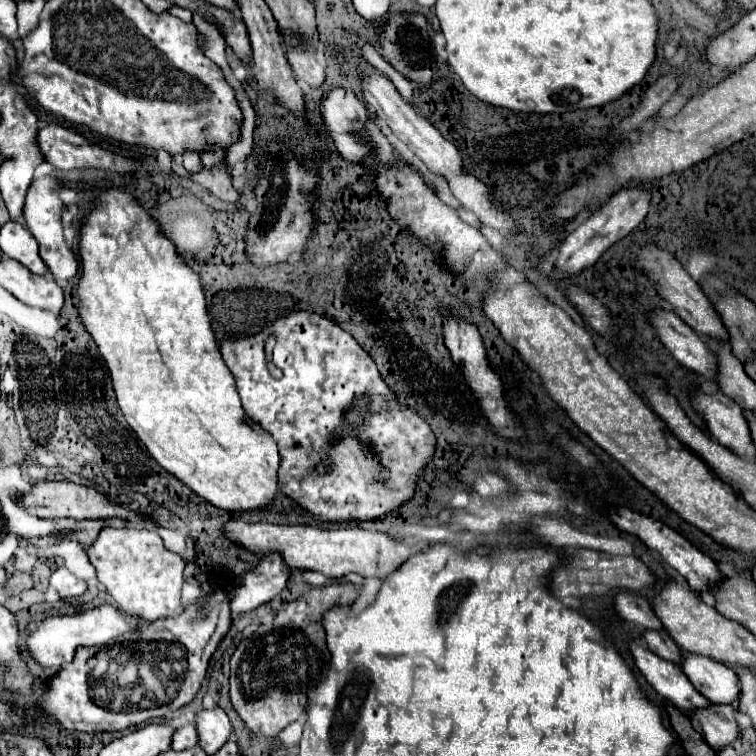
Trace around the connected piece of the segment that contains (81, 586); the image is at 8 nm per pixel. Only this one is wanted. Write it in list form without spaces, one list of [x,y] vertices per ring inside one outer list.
[[[65,566],[57,568],[51,576],[51,586],[59,592],[61,598],[71,598],[71,596],[81,596],[87,590],[87,582],[73,576]]]

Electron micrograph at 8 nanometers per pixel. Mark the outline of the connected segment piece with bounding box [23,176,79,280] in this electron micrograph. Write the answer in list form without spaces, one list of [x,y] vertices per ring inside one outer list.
[[[43,176],[39,180],[33,180],[27,198],[25,198],[25,224],[27,228],[33,232],[35,240],[39,242],[39,254],[43,258],[43,262],[49,266],[49,272],[53,278],[63,278],[63,280],[71,280],[77,270],[79,270],[79,260],[73,254],[71,248],[67,248],[65,244],[65,236],[63,236],[63,208],[65,204],[59,198],[61,192],[61,180],[53,178],[53,176]]]

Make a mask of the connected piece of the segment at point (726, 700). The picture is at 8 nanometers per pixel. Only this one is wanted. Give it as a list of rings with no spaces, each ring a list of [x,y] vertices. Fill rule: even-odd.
[[[693,654],[683,656],[681,668],[701,692],[713,704],[733,704],[739,700],[739,678],[729,666],[721,666],[711,658],[697,658]]]

